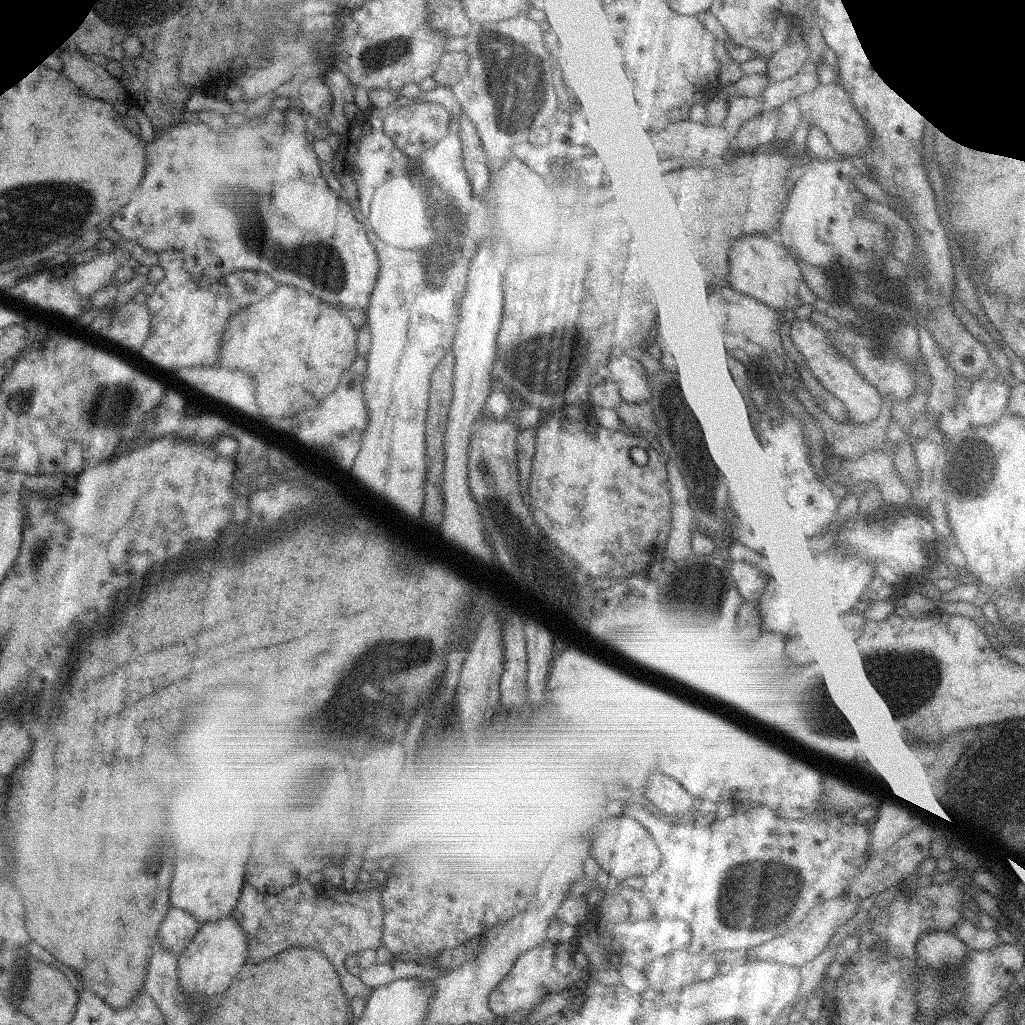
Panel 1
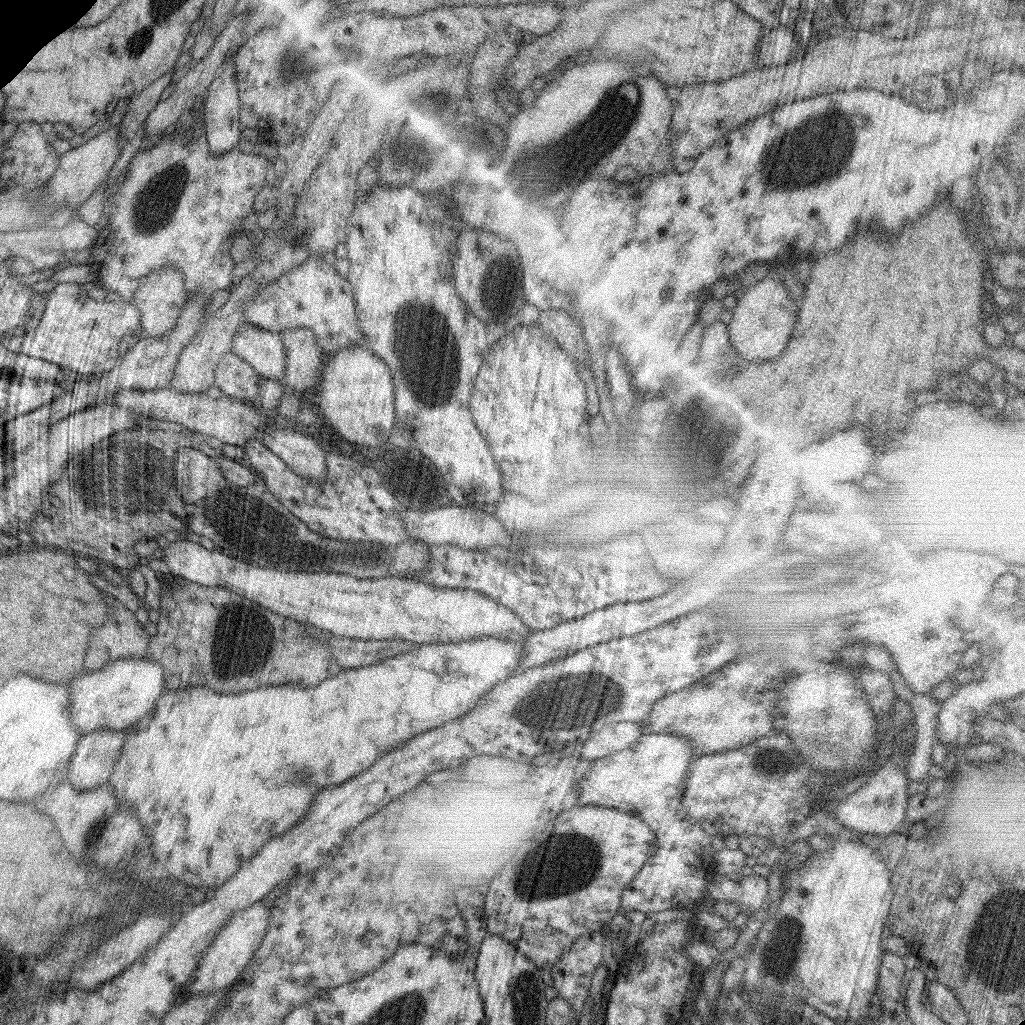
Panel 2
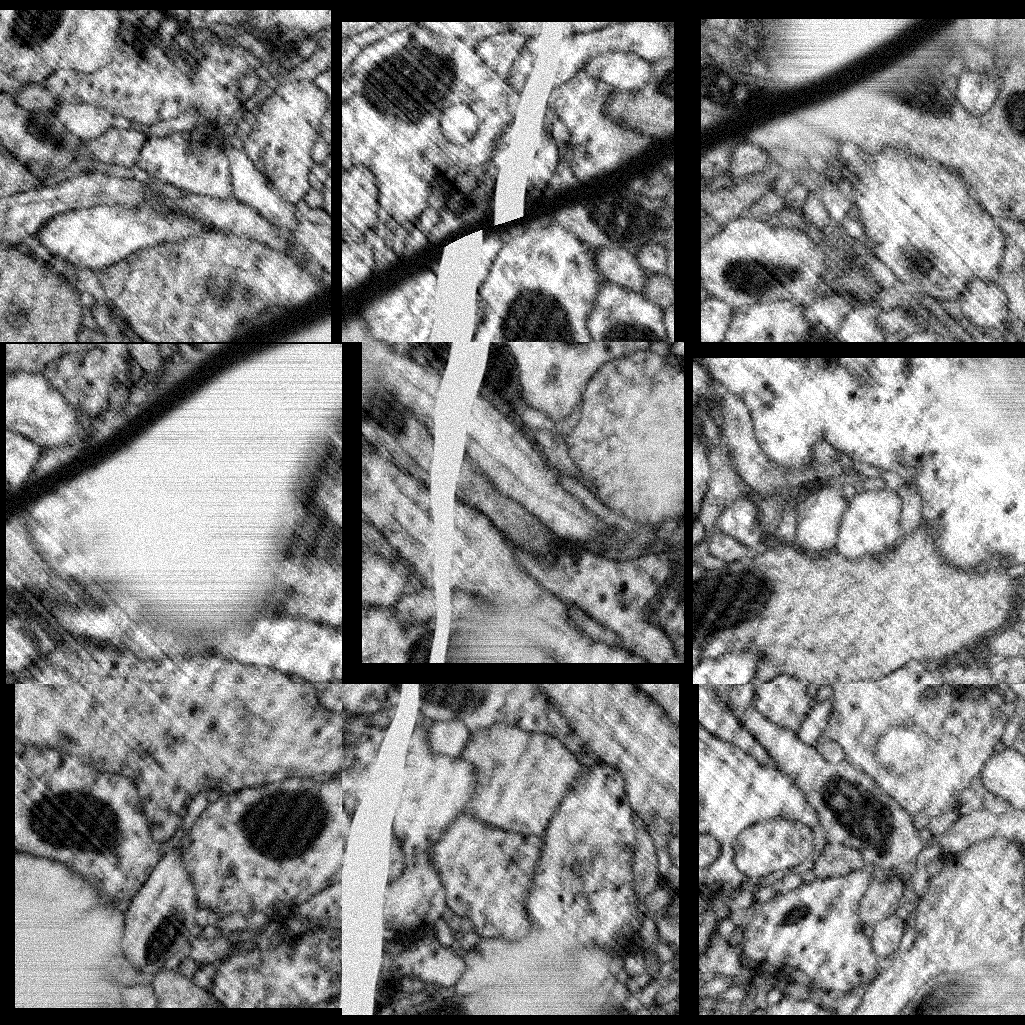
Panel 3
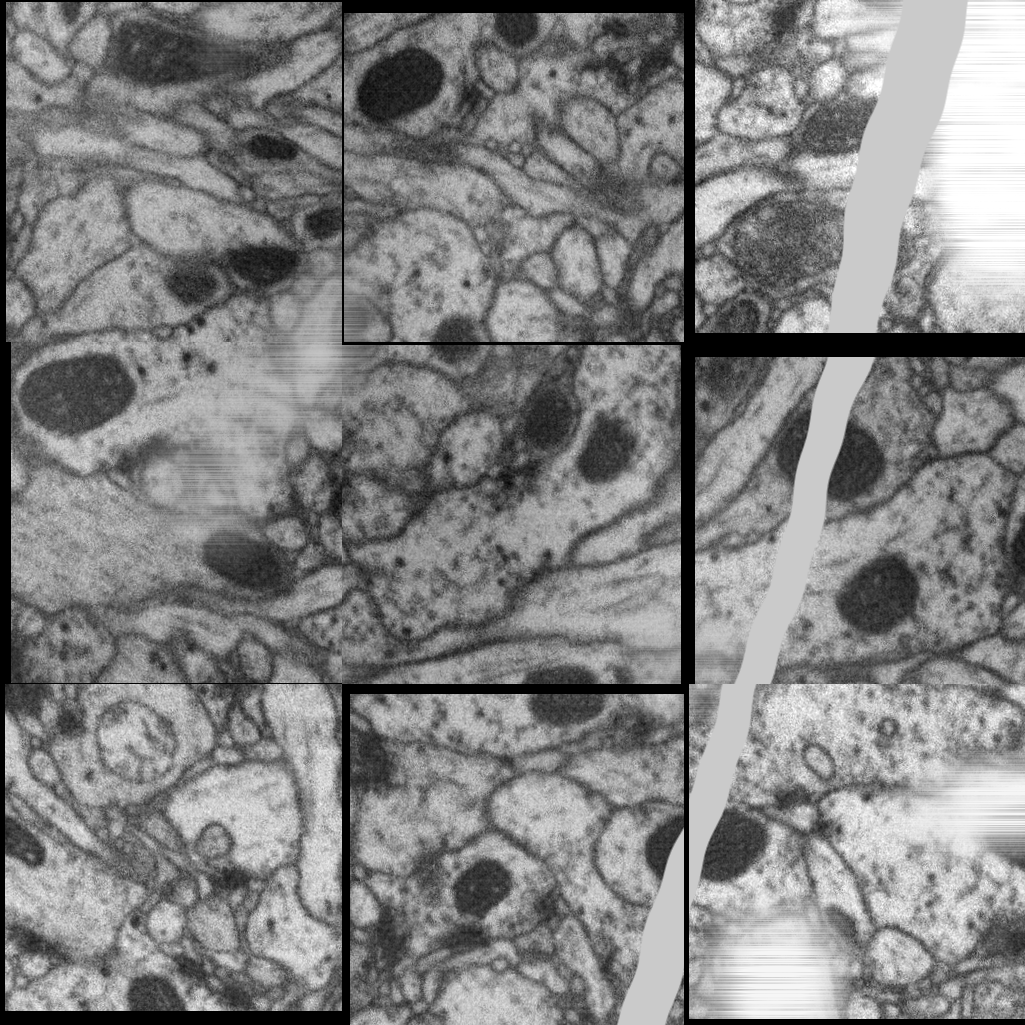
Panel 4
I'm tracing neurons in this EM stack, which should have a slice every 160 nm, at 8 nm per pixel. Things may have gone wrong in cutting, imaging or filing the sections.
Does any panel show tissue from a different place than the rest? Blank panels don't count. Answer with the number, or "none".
none

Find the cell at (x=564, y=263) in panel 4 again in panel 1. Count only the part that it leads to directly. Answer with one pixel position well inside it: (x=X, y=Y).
(x=672, y=801)

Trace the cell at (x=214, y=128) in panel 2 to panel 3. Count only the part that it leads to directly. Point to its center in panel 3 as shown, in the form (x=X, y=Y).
(x=644, y=38)

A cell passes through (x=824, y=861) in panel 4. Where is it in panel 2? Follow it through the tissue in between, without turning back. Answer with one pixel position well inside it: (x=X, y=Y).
(x=513, y=992)

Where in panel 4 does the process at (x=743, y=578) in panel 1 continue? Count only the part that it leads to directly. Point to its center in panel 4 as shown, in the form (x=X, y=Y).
(x=286, y=310)

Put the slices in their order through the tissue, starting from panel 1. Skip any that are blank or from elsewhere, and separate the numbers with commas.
1, 3, 2, 4

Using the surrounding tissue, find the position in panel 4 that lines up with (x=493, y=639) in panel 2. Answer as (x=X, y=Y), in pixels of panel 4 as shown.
(x=578, y=594)

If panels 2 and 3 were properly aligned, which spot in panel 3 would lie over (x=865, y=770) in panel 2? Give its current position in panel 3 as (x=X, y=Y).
(x=595, y=924)

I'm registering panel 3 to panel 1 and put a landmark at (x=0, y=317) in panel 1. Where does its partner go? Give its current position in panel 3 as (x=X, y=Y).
(x=242, y=967)

